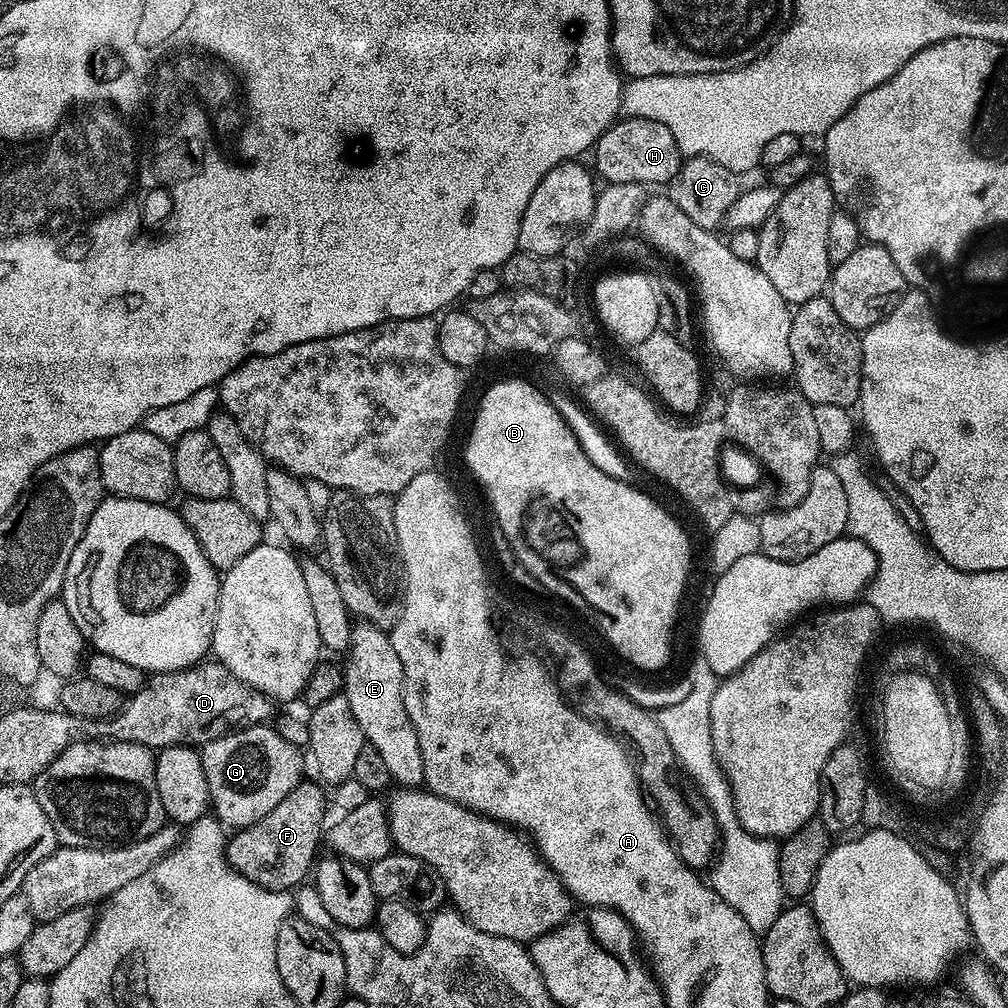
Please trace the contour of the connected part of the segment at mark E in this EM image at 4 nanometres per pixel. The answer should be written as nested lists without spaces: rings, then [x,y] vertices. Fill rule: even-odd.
[[[360,622],[351,629],[346,649],[348,661],[343,661],[344,691],[342,695],[350,702],[354,718],[362,730],[365,741],[382,756],[391,779],[400,786],[424,784],[422,750],[418,746],[418,734],[406,714],[404,701],[404,675],[402,662],[394,654],[392,637],[375,624]]]

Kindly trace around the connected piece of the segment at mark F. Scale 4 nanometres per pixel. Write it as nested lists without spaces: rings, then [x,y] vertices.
[[[301,779],[300,784],[294,786],[294,790],[290,790],[290,794],[286,794],[286,798],[282,798],[282,802],[278,802],[278,806],[274,806],[274,810],[270,810],[270,814],[266,814],[266,818],[233,831],[226,844],[229,864],[236,871],[253,880],[254,883],[270,889],[271,892],[286,892],[303,885],[307,881],[304,879],[307,876],[309,879],[310,873],[313,871],[314,861],[317,859],[316,847],[322,844],[322,833],[326,828],[323,792],[325,789],[315,779],[312,779],[313,781],[308,779]]]

